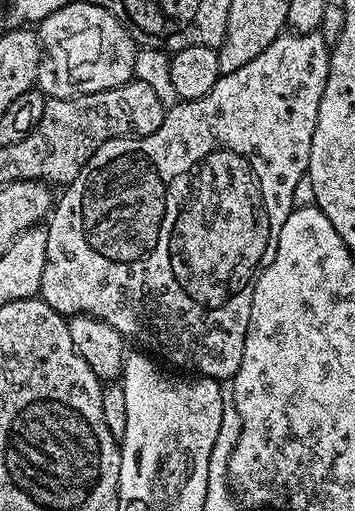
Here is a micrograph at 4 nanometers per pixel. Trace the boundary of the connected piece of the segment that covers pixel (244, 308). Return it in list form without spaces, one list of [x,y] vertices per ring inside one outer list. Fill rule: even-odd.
[[[318,30],[314,32],[281,35],[269,46],[265,46],[265,50],[261,50],[261,54],[257,54],[257,58],[253,58],[253,62],[245,62],[245,66],[241,66],[241,70],[233,70],[232,72],[220,75],[219,81],[215,83],[213,90],[209,90],[209,94],[205,94],[196,100],[185,100],[168,107],[161,126],[153,134],[149,134],[148,136],[122,136],[121,138],[113,138],[100,146],[93,154],[93,158],[89,158],[89,162],[85,162],[81,174],[77,174],[77,178],[73,178],[73,182],[62,189],[63,197],[61,197],[60,200],[58,197],[58,199],[54,201],[53,211],[50,213],[49,219],[45,224],[47,229],[45,274],[41,274],[39,296],[49,306],[53,306],[53,310],[57,310],[61,315],[68,318],[82,314],[84,316],[97,318],[101,322],[109,322],[109,326],[117,329],[124,338],[131,339],[132,336],[132,338],[139,343],[136,345],[138,345],[142,351],[150,354],[152,357],[158,358],[160,361],[168,360],[169,363],[176,364],[176,366],[179,367],[176,369],[190,370],[192,373],[208,376],[220,382],[230,381],[237,374],[237,370],[241,366],[241,354],[245,354],[245,338],[247,337],[247,327],[249,326],[249,318],[251,317],[251,303],[253,302],[255,283],[257,282],[257,278],[261,278],[261,274],[267,269],[269,262],[273,262],[273,254],[277,254],[277,242],[281,238],[281,226],[285,226],[285,218],[289,218],[289,214],[293,210],[295,187],[297,186],[297,182],[301,182],[301,178],[307,175],[307,163],[309,162],[309,154],[311,153],[313,130],[317,126],[317,110],[321,106],[321,94],[325,94],[325,78],[329,78],[330,57],[331,48],[325,42],[323,33]]]

